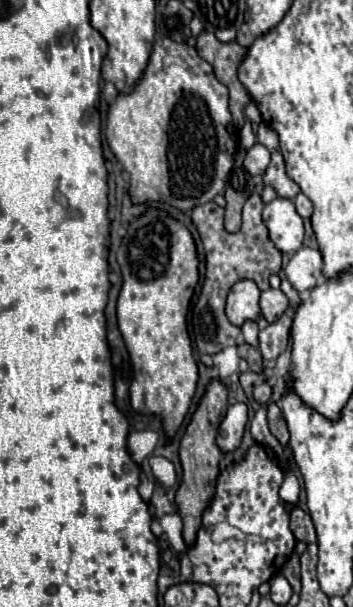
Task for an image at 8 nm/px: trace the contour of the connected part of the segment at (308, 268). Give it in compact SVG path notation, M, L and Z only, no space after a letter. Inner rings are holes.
M302 246L284 268L284 274L288 282L298 290L308 290L318 284L318 278L322 274L322 254L314 248Z

